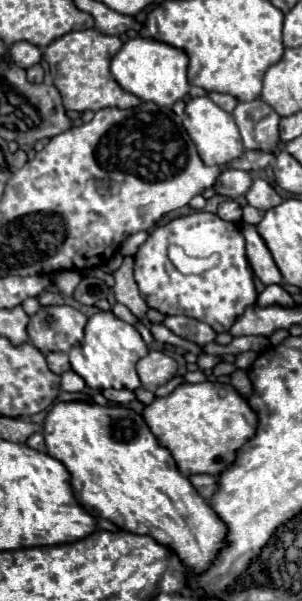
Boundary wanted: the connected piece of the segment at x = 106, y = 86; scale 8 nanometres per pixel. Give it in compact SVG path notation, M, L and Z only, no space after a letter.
M90 28L68 32L44 50L44 58L50 66L50 76L62 94L66 110L98 112L100 108L134 108L136 104L142 104L140 98L122 90L110 74L110 60L120 50L120 46L122 40L118 36L102 34L100 30Z

